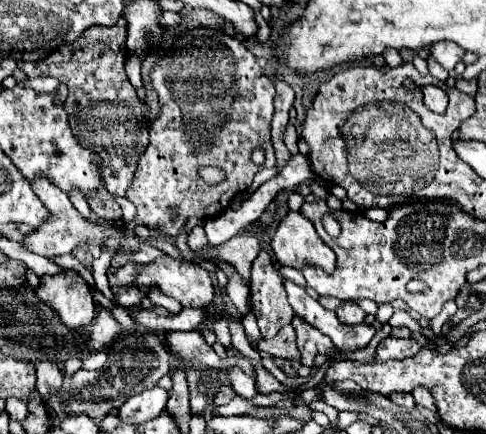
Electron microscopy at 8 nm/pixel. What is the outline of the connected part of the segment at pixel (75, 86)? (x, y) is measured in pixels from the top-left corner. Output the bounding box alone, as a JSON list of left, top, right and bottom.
[17,17,149,197]

